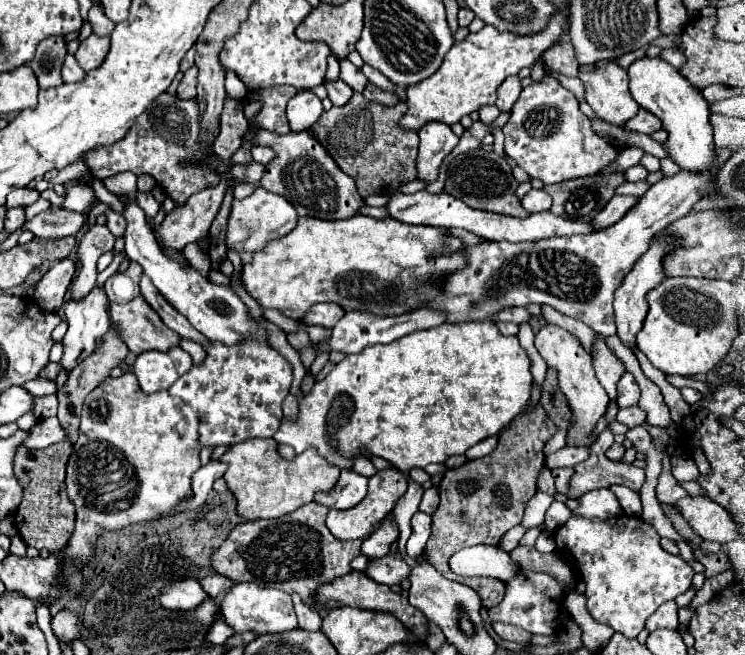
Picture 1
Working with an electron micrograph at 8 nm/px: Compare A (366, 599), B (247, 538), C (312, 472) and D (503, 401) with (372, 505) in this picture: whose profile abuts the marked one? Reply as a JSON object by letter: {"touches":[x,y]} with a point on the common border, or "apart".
{"A":"apart","B":{"touches":[333,535]},"C":"apart","D":{"touches":[399,469]}}

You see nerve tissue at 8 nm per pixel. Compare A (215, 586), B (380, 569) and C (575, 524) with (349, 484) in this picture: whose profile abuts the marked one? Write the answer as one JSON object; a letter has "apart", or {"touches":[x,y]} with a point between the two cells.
{"A":"apart","B":"apart","C":"apart"}

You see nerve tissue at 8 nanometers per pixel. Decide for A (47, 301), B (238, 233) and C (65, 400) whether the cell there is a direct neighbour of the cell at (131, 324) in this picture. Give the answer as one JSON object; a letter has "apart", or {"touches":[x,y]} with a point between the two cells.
{"A":"apart","B":"apart","C":{"touches":[120,338]}}

